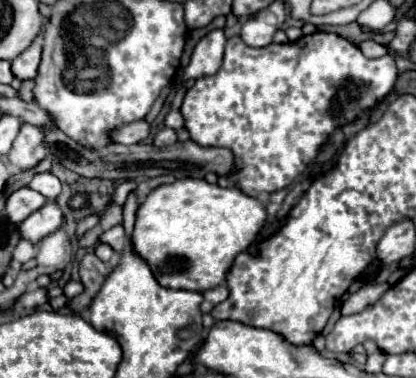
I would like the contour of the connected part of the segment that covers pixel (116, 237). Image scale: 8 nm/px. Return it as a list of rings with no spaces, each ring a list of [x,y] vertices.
[[[116,225],[116,227],[112,227],[110,231],[106,231],[106,233],[102,233],[100,235],[100,243],[106,243],[106,245],[110,245],[114,251],[124,251],[124,243],[126,243],[126,235],[124,235],[124,227],[122,225]]]

